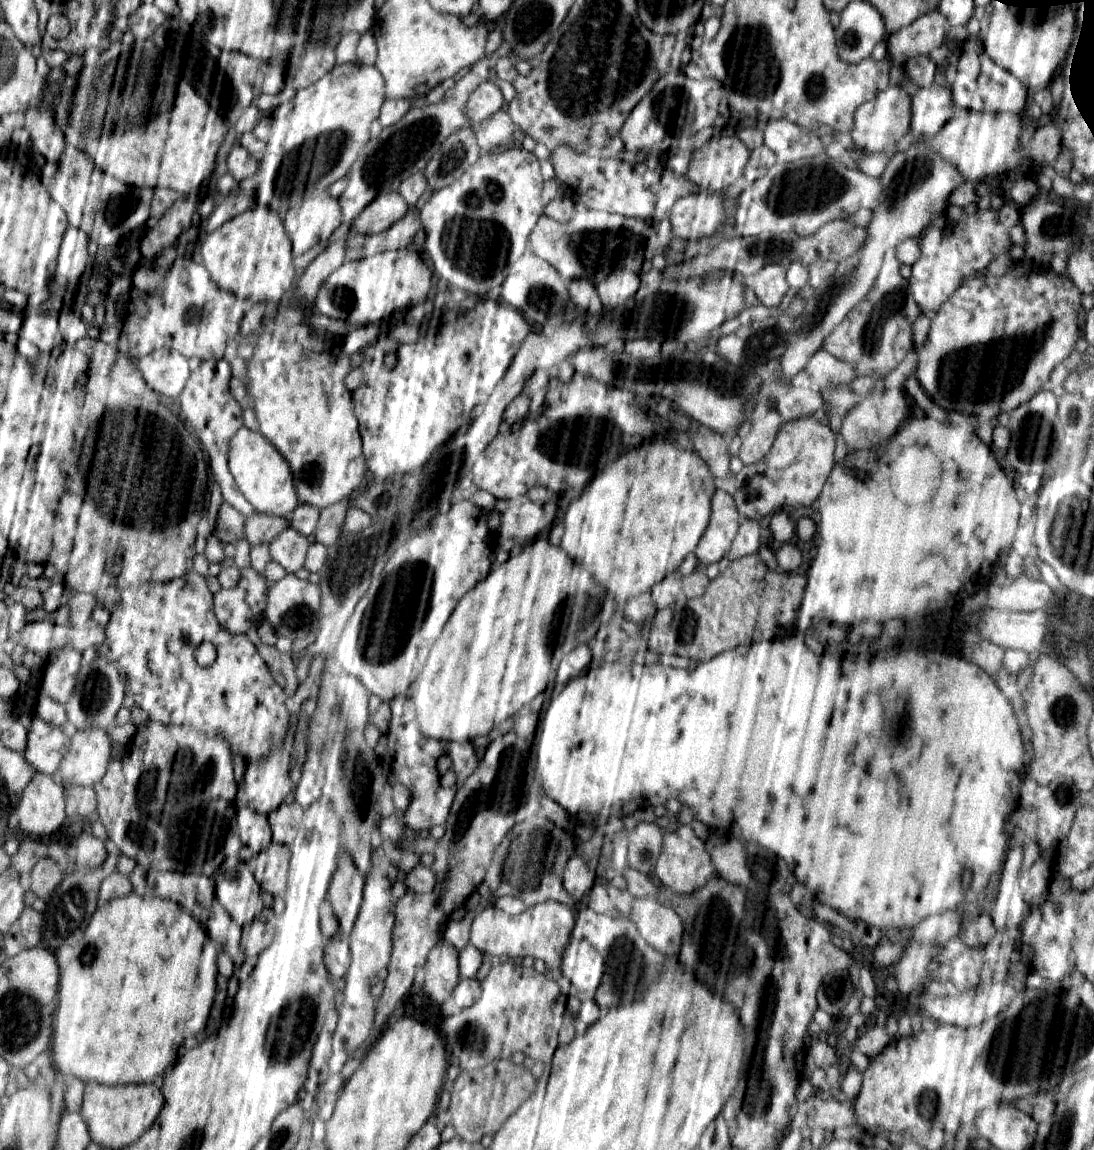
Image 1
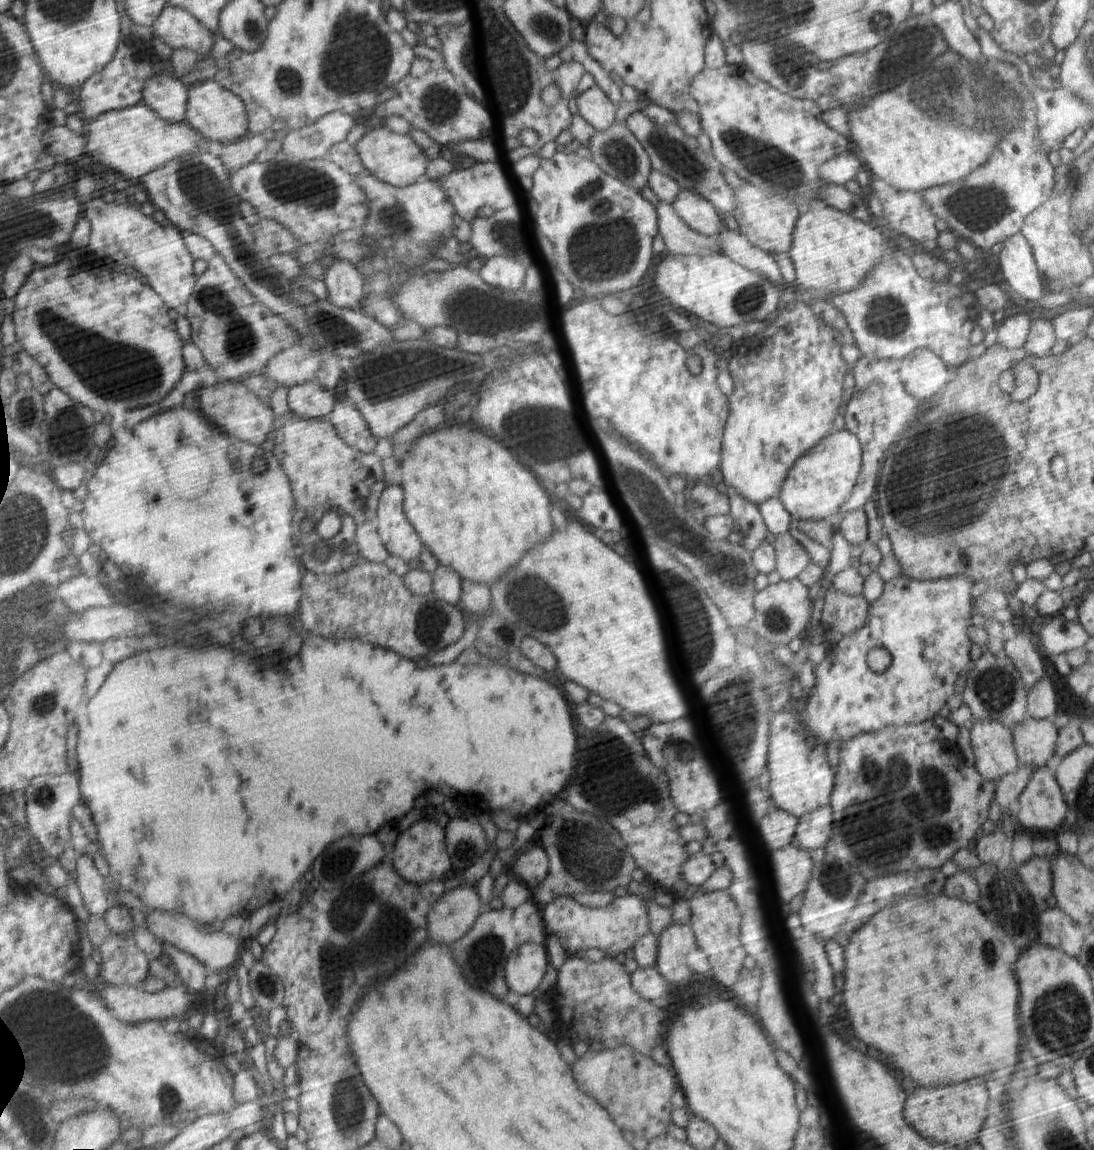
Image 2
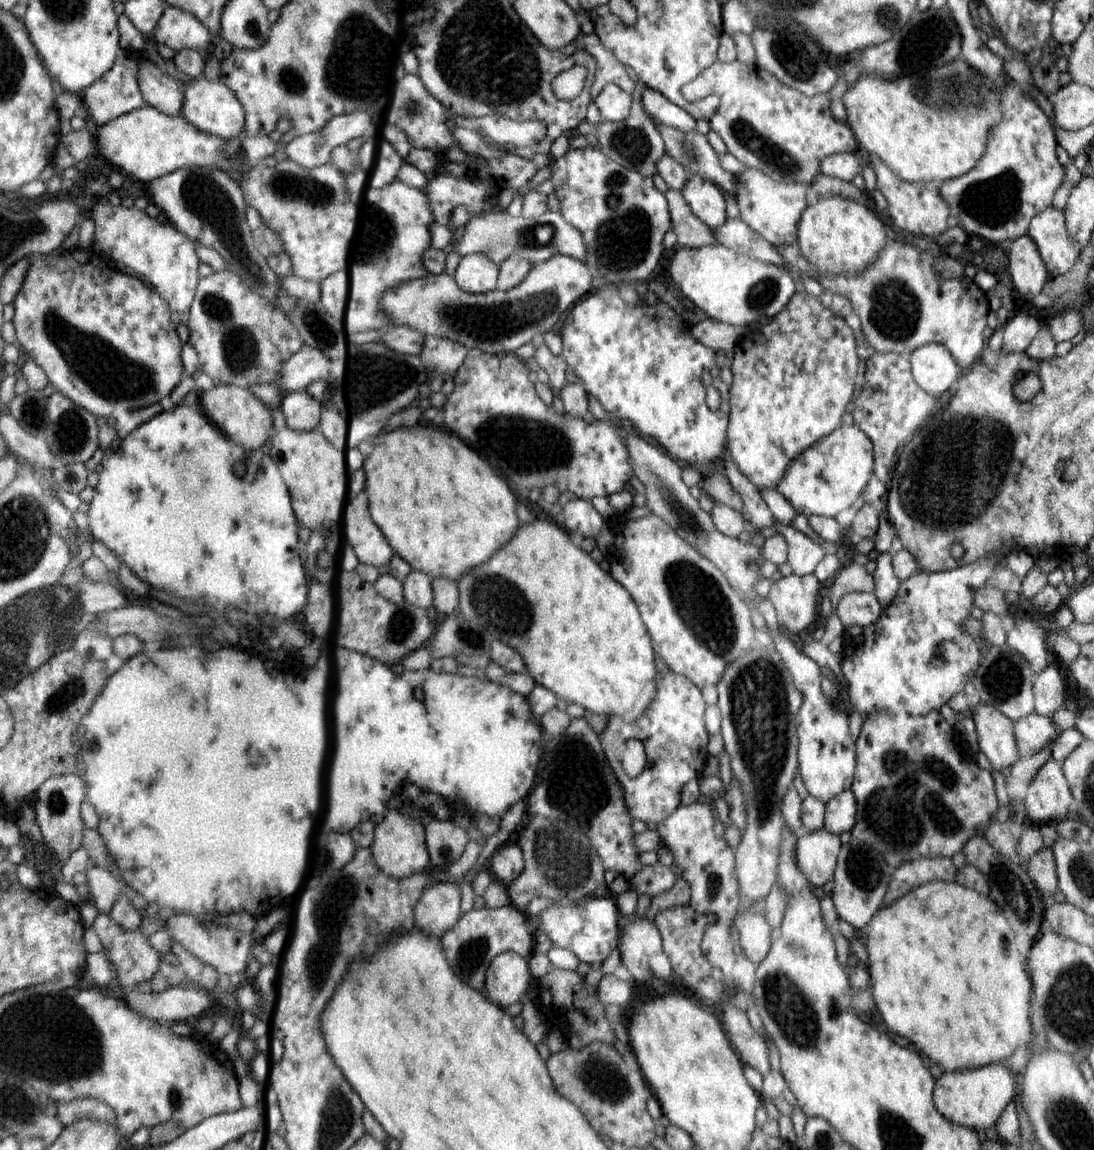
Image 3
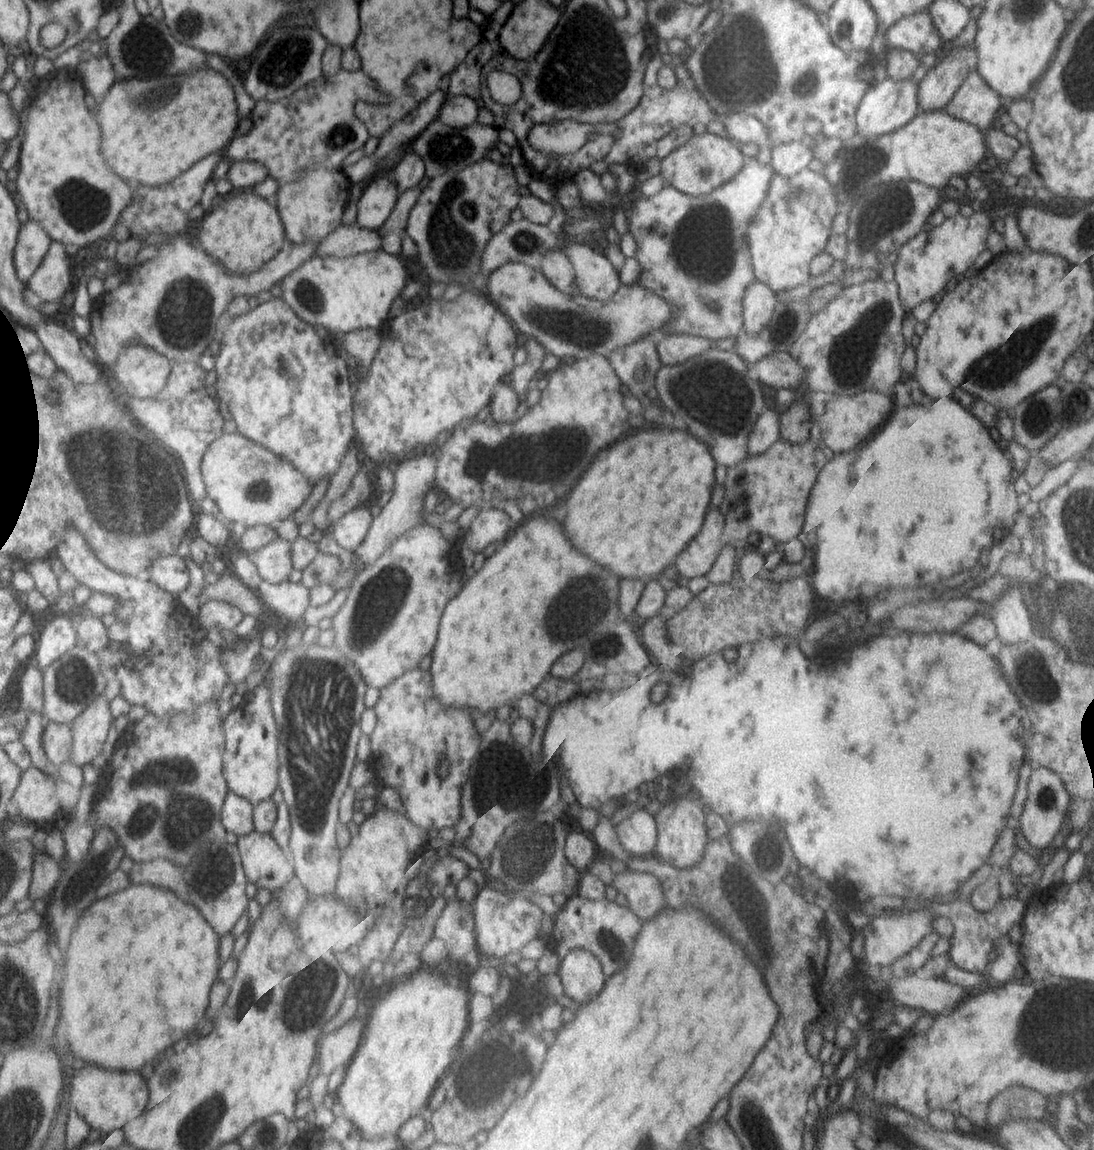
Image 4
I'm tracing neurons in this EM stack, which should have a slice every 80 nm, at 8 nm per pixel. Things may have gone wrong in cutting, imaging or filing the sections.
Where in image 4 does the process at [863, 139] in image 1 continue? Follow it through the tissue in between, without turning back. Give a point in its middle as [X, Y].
[888, 108]

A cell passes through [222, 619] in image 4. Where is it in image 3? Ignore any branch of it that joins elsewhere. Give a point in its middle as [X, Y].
[861, 609]

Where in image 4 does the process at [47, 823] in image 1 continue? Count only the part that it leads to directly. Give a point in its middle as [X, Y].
[37, 802]

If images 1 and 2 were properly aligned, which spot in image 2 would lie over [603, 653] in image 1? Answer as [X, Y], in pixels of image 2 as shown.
[508, 647]

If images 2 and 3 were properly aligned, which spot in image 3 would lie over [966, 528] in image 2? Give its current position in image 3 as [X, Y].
[972, 525]

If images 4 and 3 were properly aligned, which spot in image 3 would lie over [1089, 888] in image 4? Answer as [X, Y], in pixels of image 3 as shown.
[19, 897]

